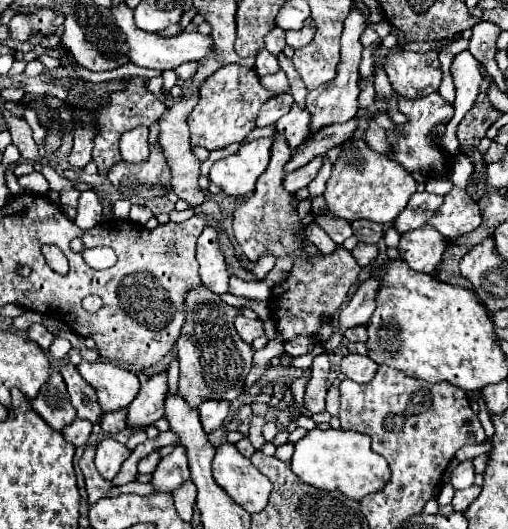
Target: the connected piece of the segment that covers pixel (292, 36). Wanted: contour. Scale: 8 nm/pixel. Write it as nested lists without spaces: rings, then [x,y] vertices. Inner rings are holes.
[[[310,21],[310,23],[306,23],[300,31],[286,31],[286,43],[288,43],[290,47],[294,47],[294,49],[300,49],[300,47],[308,45],[308,43],[314,39],[314,35],[316,35],[316,27],[314,27],[314,23]]]

